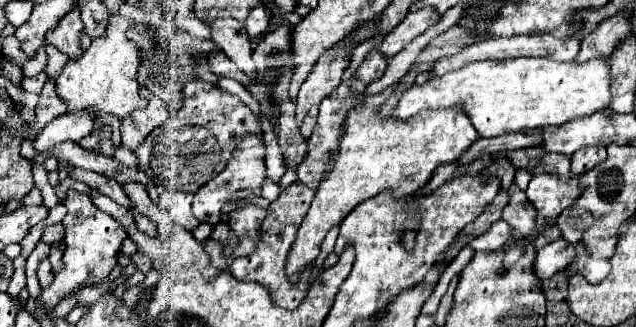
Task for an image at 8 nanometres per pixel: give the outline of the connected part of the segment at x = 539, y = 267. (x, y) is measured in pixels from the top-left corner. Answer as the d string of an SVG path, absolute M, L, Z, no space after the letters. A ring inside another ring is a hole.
M561 237L547 243L545 247L537 249L535 261L533 261L533 271L537 279L549 279L555 273L561 273L563 269L569 267L573 259L573 245L563 241Z

